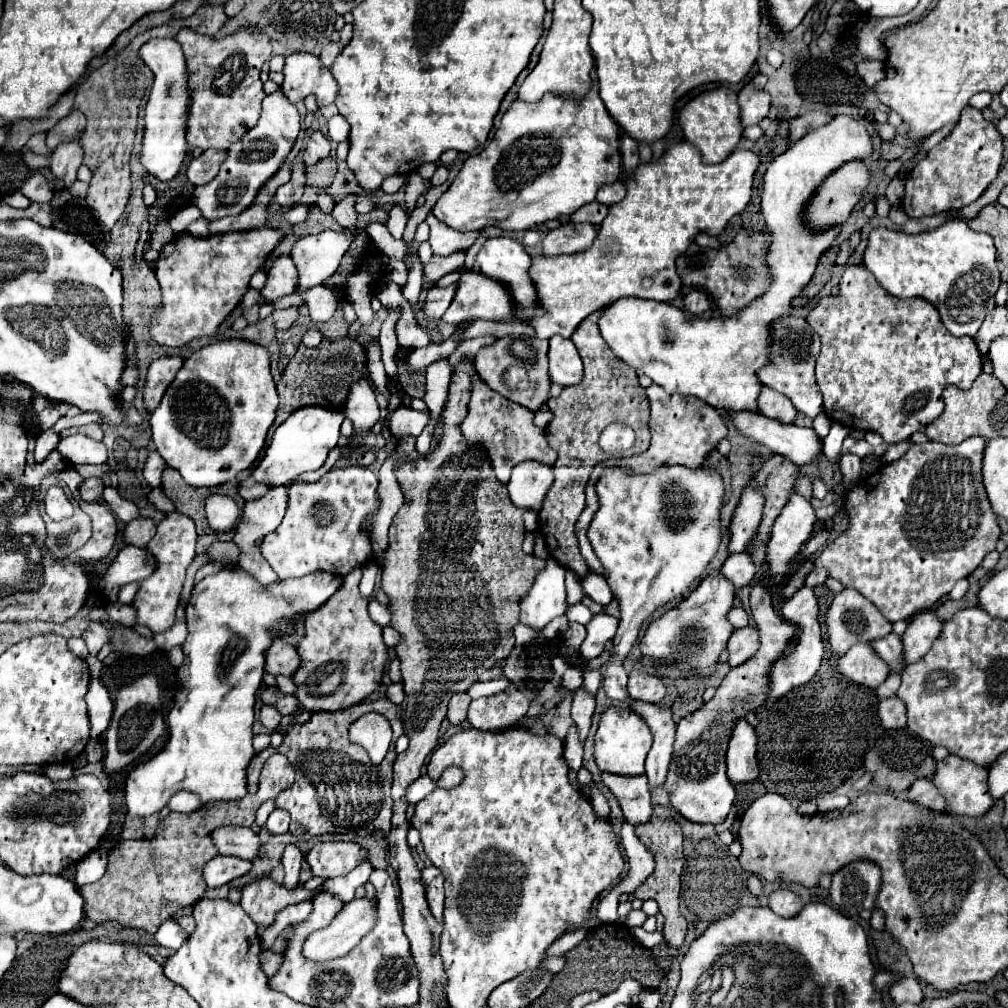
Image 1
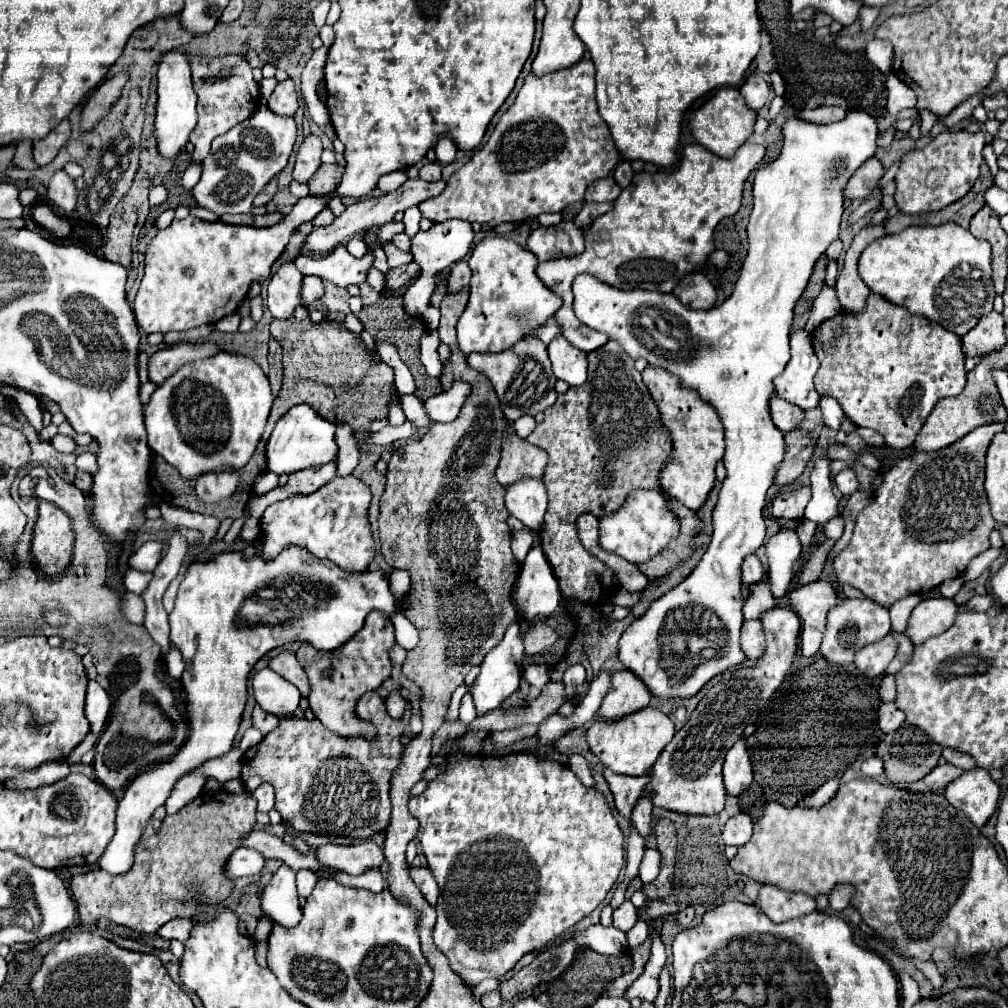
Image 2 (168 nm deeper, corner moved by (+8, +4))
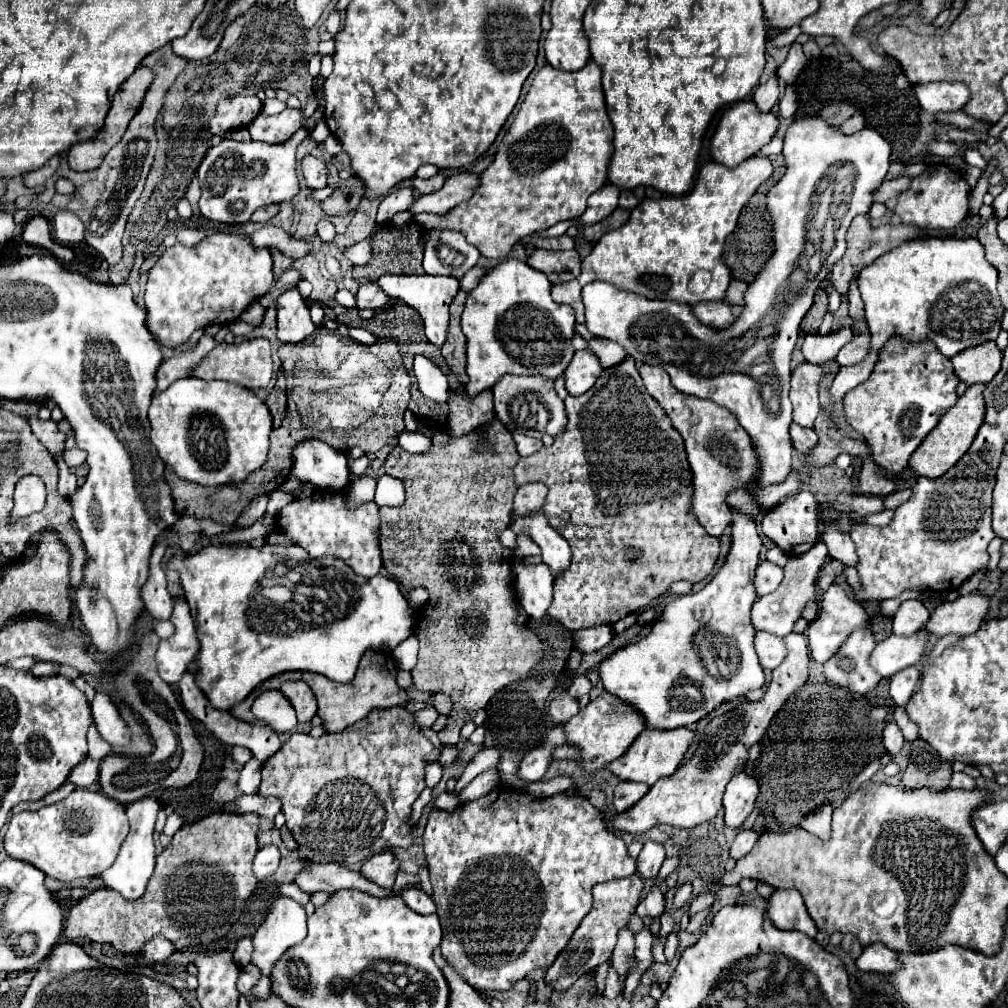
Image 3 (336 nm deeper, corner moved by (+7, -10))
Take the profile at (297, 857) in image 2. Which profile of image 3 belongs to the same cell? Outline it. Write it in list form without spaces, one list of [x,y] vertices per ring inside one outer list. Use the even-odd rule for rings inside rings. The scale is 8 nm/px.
[[[315,865],[315,867],[303,869],[295,877],[295,883],[303,891],[309,891],[309,893],[357,889],[357,891],[365,891],[377,899],[387,899],[389,895],[393,895],[393,889],[379,887],[373,881],[365,879],[359,871],[351,871],[341,865]]]

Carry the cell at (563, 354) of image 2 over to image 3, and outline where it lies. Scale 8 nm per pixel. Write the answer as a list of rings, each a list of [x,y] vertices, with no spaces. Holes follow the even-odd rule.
[[[577,351],[565,373],[569,395],[583,395],[585,391],[589,391],[599,379],[601,371],[603,367],[593,351]]]

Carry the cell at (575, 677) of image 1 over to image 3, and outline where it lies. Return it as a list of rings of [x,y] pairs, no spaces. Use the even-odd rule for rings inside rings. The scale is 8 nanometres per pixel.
[[[579,675],[579,677],[573,677],[571,681],[571,687],[569,687],[569,695],[575,697],[575,699],[581,699],[583,695],[589,695],[591,691],[591,683],[585,675]]]

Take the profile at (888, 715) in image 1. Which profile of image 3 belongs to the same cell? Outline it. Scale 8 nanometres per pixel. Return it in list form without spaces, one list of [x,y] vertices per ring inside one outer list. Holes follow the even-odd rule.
[[[889,723],[885,727],[885,731],[883,731],[883,745],[885,745],[887,753],[889,755],[897,755],[901,751],[901,747],[903,747],[903,741],[905,739],[903,739],[901,729],[895,723]]]

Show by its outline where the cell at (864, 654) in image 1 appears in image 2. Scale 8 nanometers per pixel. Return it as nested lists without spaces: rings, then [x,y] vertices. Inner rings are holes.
[[[886,635],[884,639],[858,649],[854,655],[854,665],[864,677],[874,679],[886,673],[886,667],[892,661],[892,657],[894,657],[894,639]]]

